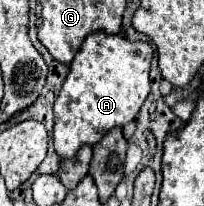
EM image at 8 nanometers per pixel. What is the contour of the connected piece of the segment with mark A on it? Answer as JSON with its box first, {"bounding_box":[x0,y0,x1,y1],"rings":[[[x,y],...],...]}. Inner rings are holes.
{"bounding_box":[54,32,154,158],"rings":[[[92,32],[86,36],[82,48],[74,56],[70,64],[70,74],[54,102],[54,146],[56,154],[60,158],[72,158],[84,144],[94,146],[102,140],[102,136],[114,128],[114,126],[126,126],[128,122],[136,120],[144,100],[150,92],[150,62],[152,62],[154,50],[146,42],[130,42],[128,38],[122,38],[120,34],[108,36],[104,32]]]}

